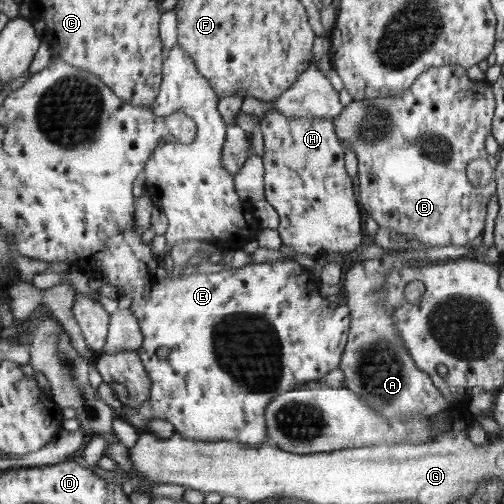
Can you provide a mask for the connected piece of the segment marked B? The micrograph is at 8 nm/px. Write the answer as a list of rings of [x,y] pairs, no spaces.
[[[445,64],[429,68],[414,84],[397,96],[378,96],[354,100],[334,119],[343,145],[353,149],[359,159],[358,194],[362,208],[377,226],[389,228],[409,240],[429,246],[465,246],[481,234],[489,197],[496,193],[495,182],[471,186],[465,178],[465,166],[473,158],[485,158],[495,168],[495,155],[485,152],[483,142],[492,126],[493,95],[485,80],[465,76],[463,67]]]

